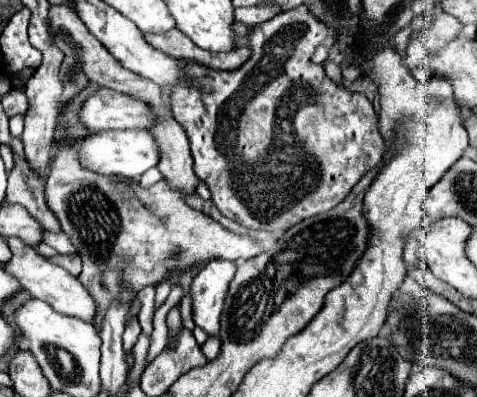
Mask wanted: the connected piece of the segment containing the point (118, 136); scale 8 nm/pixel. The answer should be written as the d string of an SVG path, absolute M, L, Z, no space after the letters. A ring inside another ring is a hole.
M103 130L75 142L81 162L99 174L117 174L139 178L143 172L159 164L159 148L149 130Z

